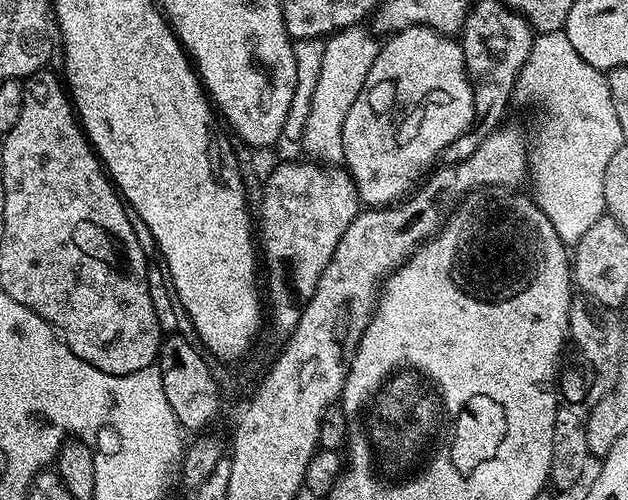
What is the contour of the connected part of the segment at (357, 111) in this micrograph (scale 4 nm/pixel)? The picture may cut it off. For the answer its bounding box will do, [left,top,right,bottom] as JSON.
[342,27,473,209]

